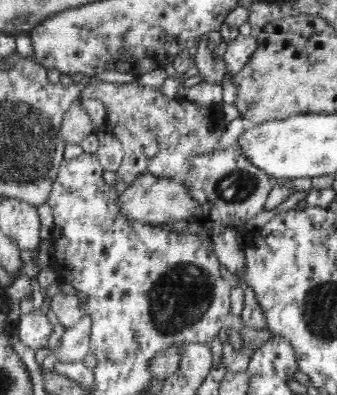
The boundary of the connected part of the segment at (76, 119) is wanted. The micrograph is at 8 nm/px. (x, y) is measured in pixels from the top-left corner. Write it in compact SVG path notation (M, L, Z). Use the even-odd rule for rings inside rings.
M78 96L63 116L59 131L64 145L79 144L93 132L93 122L85 109L81 108L82 98Z

